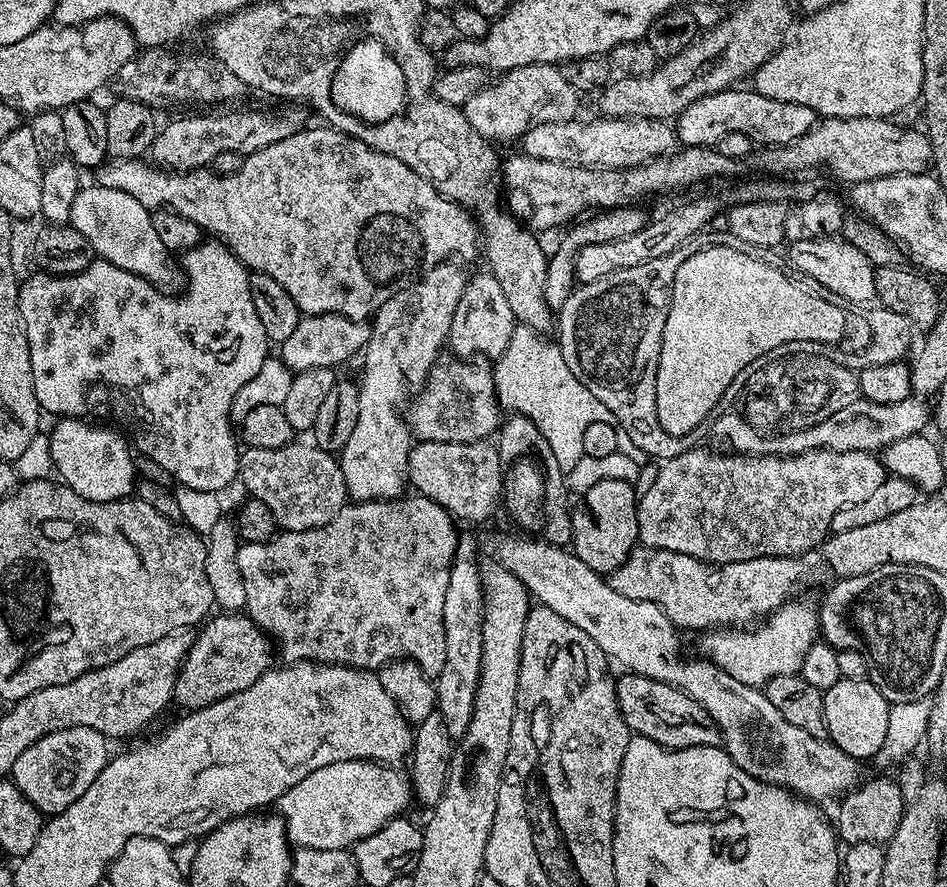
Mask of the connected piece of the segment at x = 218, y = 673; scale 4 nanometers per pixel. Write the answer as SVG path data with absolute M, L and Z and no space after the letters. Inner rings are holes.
M247 614L216 615L199 629L200 633L195 633L186 658L180 663L172 698L177 705L181 704L181 709L205 708L222 698L230 698L230 694L238 694L246 690L246 686L254 686L254 682L273 667L274 644L268 633L256 627Z

